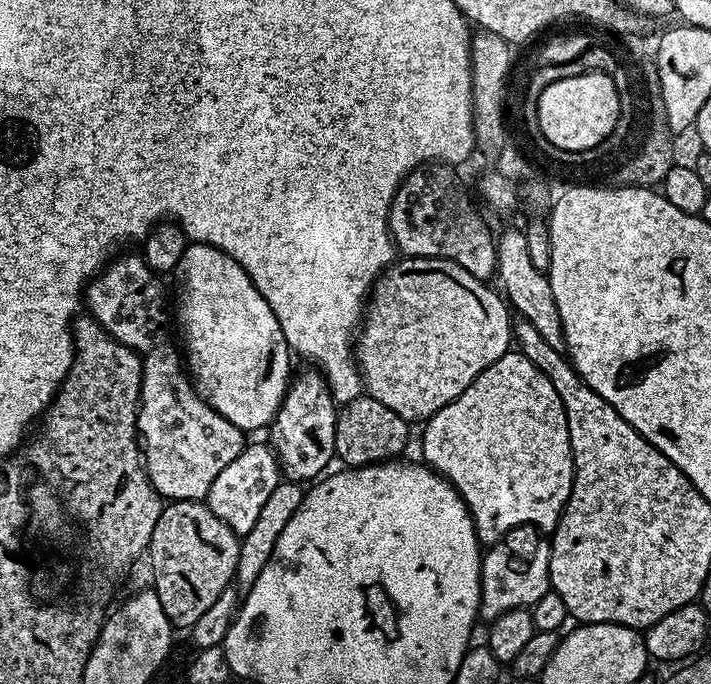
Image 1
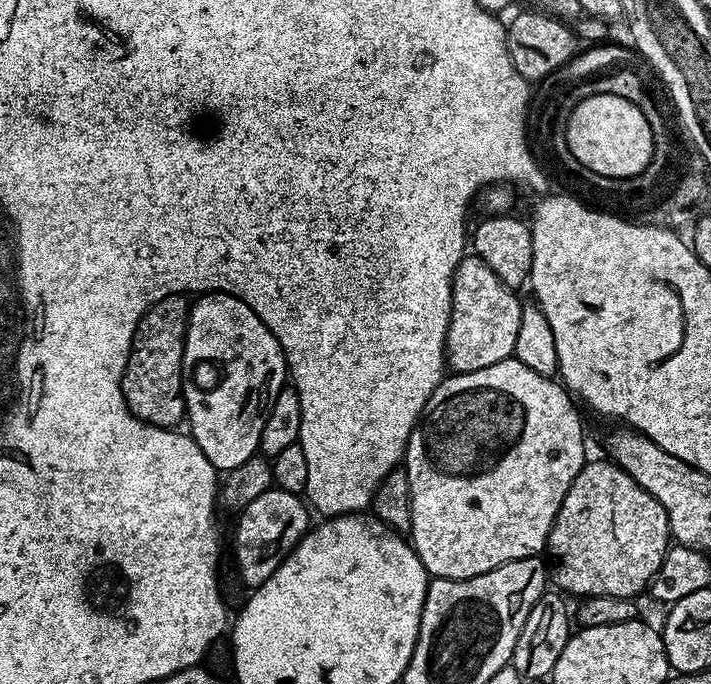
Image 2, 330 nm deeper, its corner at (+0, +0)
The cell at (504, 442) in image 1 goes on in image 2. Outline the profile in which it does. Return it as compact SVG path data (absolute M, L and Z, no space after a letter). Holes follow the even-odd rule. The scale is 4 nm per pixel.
M515 358L494 362L494 366L486 366L482 370L445 375L444 381L436 387L434 394L430 394L424 412L416 421L402 461L403 470L410 478L410 510L412 511L410 543L429 577L447 580L474 578L506 562L514 562L527 556L540 556L545 551L548 535L554 526L554 518L562 506L562 498L566 498L566 490L570 490L570 482L574 482L574 478L586 463L584 424L580 421L579 410L572 403L574 403L573 397L563 383L557 382L551 376L543 376L530 370L530 366Z

